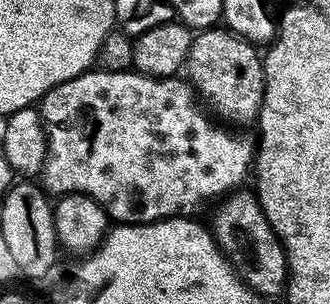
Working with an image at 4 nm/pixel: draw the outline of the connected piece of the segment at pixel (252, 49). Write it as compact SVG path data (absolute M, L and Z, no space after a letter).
M228 27L204 29L194 38L192 50L189 51L185 66L185 77L196 93L199 94L202 104L216 118L224 117L224 119L219 119L224 122L236 121L239 125L255 125L260 120L267 91L267 80L263 70L263 57L258 51L260 50L255 43L247 41L239 34L235 34Z

